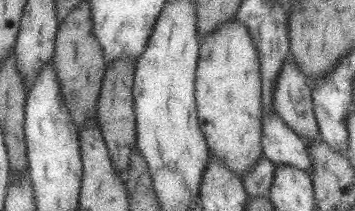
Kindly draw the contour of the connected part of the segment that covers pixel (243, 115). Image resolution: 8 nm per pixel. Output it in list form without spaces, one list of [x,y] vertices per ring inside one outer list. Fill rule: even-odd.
[[[234,18],[199,43],[197,59],[194,90],[198,126],[209,152],[241,178],[263,156],[260,147],[263,110],[258,52],[250,34]]]

